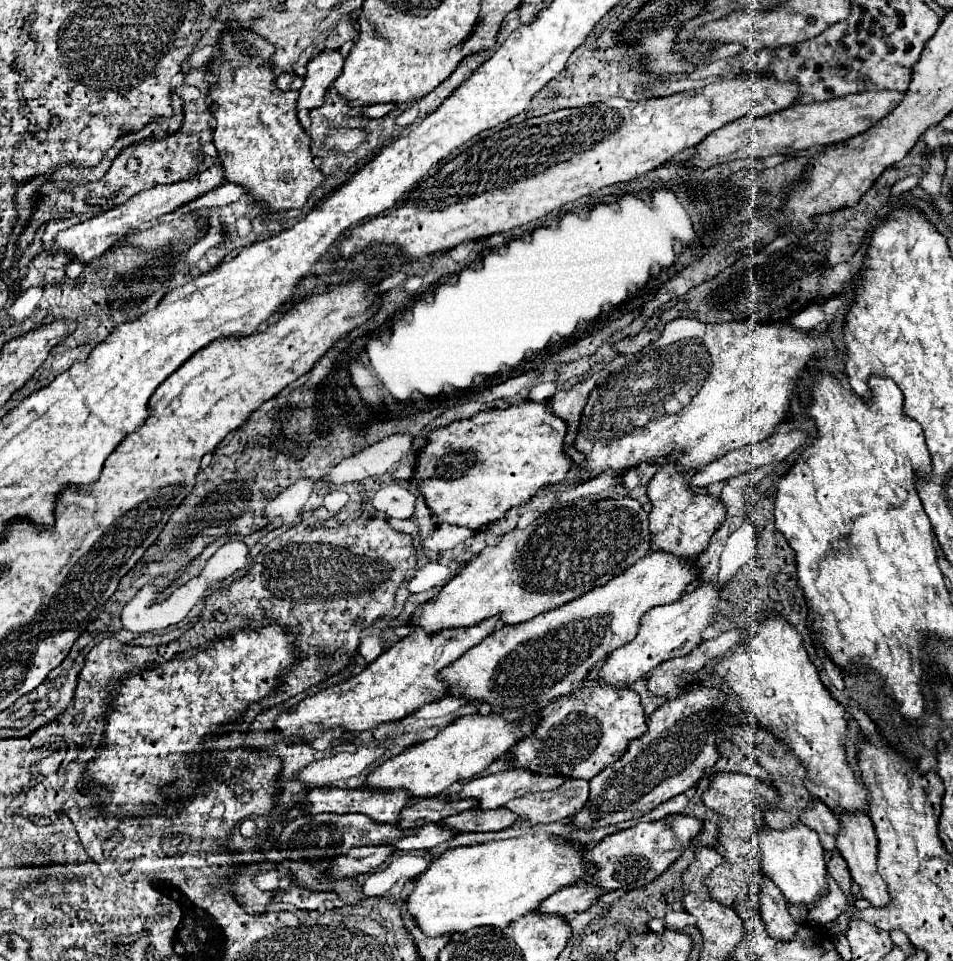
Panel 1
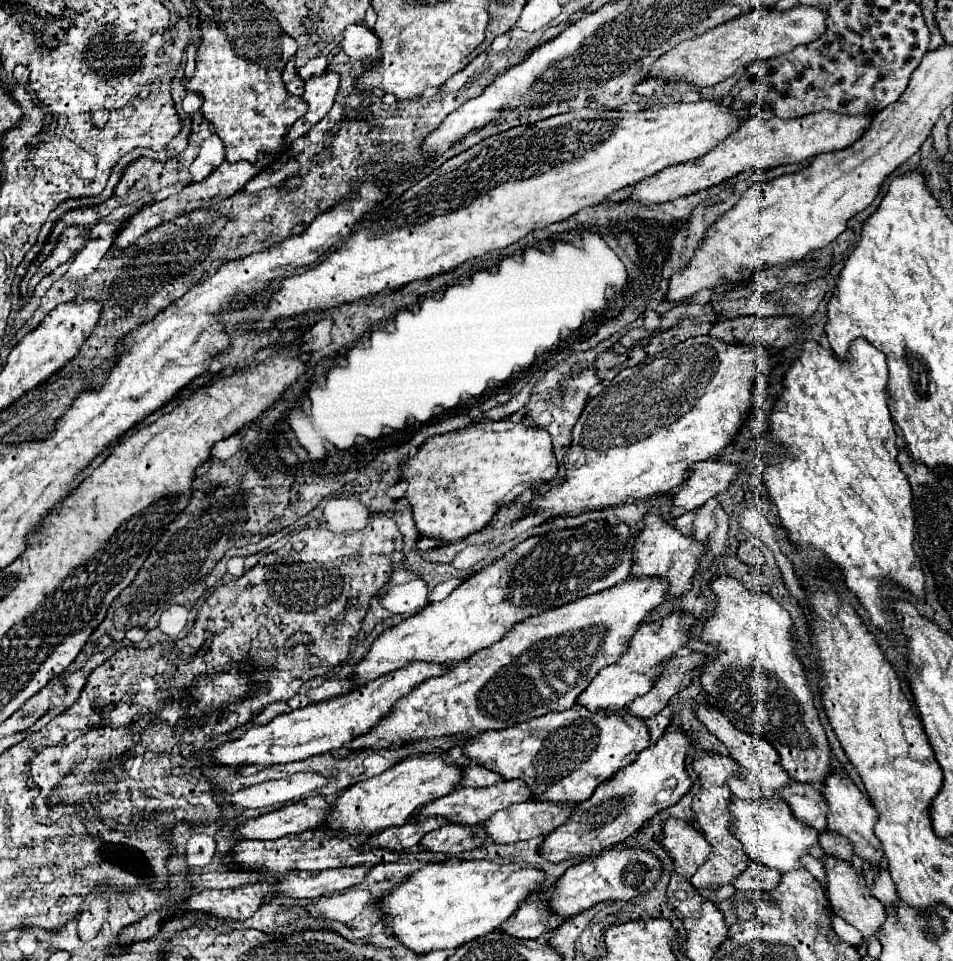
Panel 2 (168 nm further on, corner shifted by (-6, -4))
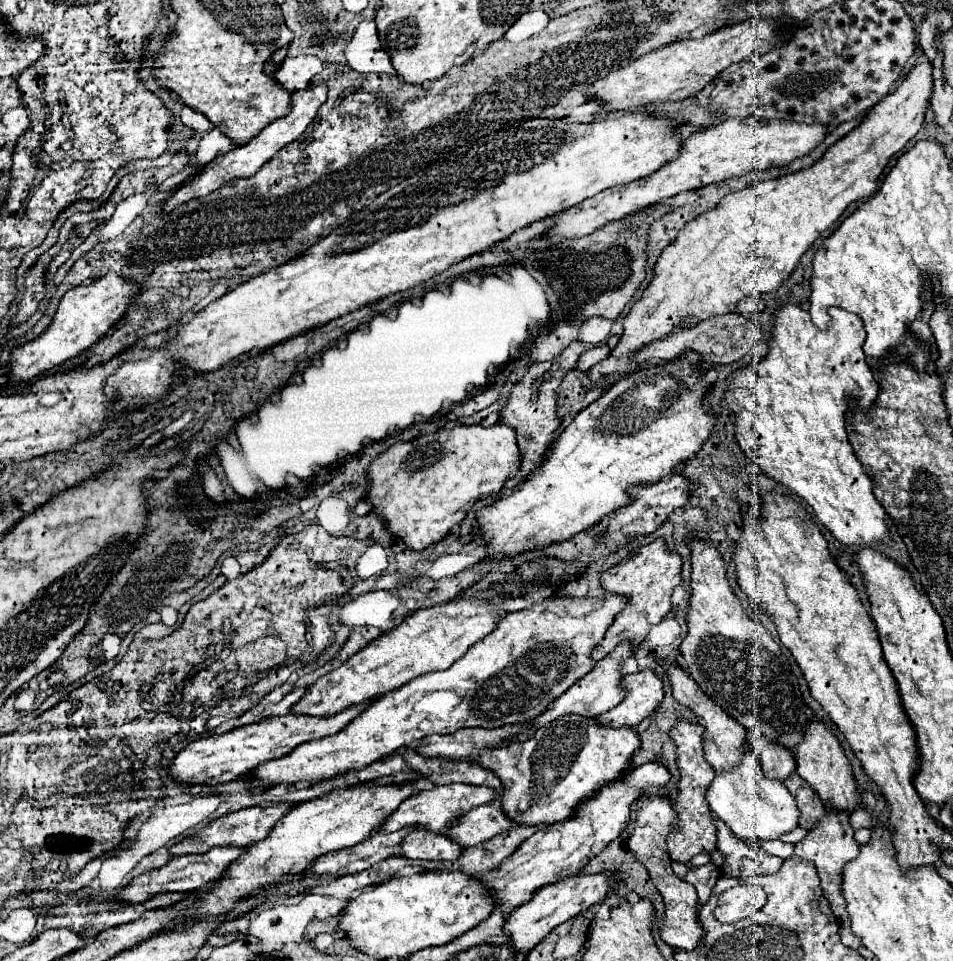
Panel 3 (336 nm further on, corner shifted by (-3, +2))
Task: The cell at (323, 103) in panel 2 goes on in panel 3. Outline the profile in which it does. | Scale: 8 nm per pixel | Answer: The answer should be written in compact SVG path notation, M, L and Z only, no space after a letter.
M314 85L314 87L300 89L300 91L292 93L292 111L290 111L286 117L280 117L280 119L272 121L272 123L270 123L268 127L264 127L256 137L252 137L246 145L236 147L236 149L230 149L230 151L228 151L226 155L222 155L220 159L212 161L206 171L198 173L192 181L184 183L178 191L174 191L174 195L172 195L168 201L164 201L162 209L164 209L164 211L172 211L172 209L176 209L178 205L182 205L182 203L186 203L186 201L190 201L190 199L198 199L198 197L210 195L212 191L220 189L222 185L226 185L226 183L230 183L230 181L234 181L234 179L242 179L242 177L254 175L254 173L256 173L264 163L268 163L282 147L286 147L288 143L296 141L296 139L304 133L304 129L310 125L310 121L314 119L316 111L320 109L320 105L326 101L326 95L328 95L328 87L326 87L326 85Z

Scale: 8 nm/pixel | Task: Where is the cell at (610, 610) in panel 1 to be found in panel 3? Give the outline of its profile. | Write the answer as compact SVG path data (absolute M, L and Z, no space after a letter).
M618 593L606 595L602 599L594 597L556 597L546 599L540 605L532 605L530 609L508 613L496 631L486 635L482 641L472 645L464 657L460 657L450 669L428 673L424 677L412 679L408 685L378 697L368 709L362 711L350 725L346 725L340 733L322 737L310 743L300 745L292 753L268 761L254 769L254 777L262 781L264 787L286 783L296 785L300 781L324 781L336 777L338 773L358 771L370 765L376 759L382 759L400 747L412 743L412 739L422 739L432 733L454 733L462 727L488 727L496 729L500 725L520 725L528 723L530 719L542 715L546 707L566 693L580 677L590 673L596 665L592 659L592 651L596 645L602 643L606 629L612 625L614 617L628 605L628 597Z

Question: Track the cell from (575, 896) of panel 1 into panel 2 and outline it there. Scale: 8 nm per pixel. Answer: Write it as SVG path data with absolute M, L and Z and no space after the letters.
M529 897L527 903L521 903L519 911L507 919L507 923L497 927L497 931L517 939L539 939L539 935L547 931L549 921L553 921L553 917L549 915L545 903L541 899Z

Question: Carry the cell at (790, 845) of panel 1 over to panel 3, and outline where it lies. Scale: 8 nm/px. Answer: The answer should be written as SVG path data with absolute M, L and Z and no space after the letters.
M752 749L736 769L728 773L716 773L706 797L710 809L732 829L738 839L744 841L774 841L800 825L800 809L796 807L794 797L780 781L768 781L764 777L760 757L756 757Z

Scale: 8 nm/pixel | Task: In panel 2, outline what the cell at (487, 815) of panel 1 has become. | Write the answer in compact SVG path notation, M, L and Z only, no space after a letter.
M443 825L421 839L423 849L431 853L457 855L463 851L473 851L483 845L487 835L483 835L481 825Z

